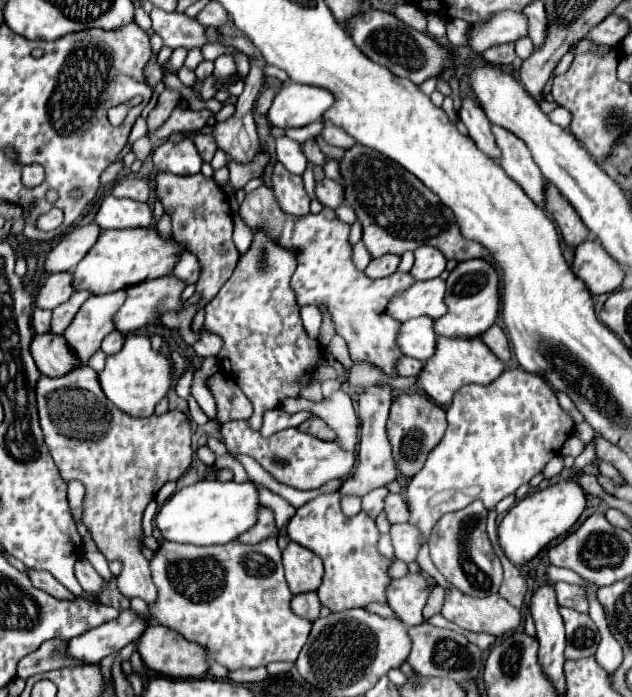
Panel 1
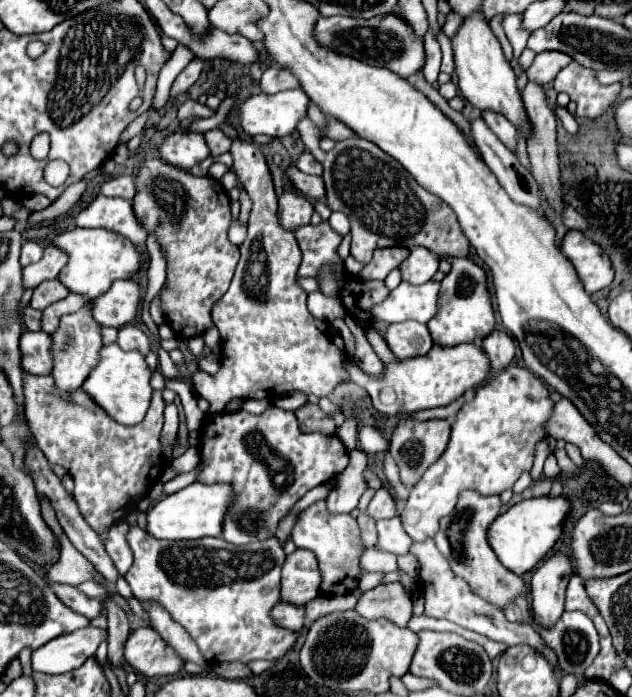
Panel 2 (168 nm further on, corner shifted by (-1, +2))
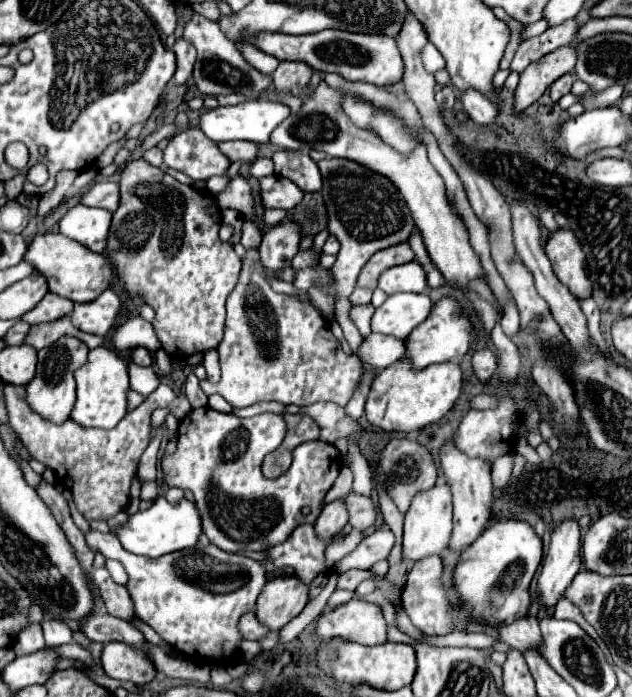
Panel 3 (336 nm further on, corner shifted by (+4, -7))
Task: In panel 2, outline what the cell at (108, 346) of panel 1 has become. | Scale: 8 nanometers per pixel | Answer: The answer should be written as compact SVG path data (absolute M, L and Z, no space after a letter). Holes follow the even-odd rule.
M125 325L125 327L121 327L119 333L117 333L117 341L115 343L123 351L139 349L143 355L147 355L147 351L149 351L149 339L147 339L147 335L137 325Z

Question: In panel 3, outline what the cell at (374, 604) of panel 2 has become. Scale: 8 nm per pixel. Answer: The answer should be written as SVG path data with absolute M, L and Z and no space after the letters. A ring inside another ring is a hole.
M352 598L342 606L326 608L316 622L314 634L322 642L338 638L374 646L386 642L386 620L376 604Z

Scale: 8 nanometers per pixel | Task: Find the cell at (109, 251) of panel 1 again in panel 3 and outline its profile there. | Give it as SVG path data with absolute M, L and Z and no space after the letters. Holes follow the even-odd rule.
M38 234L30 242L24 260L38 270L46 282L48 290L64 296L72 302L88 302L94 300L100 292L104 292L114 282L114 268L108 264L104 254L94 254L82 244L62 236L62 234Z

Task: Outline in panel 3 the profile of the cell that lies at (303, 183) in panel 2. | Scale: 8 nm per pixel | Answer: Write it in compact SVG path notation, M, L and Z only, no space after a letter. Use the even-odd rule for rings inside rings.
M264 176L258 180L260 182L260 198L264 208L284 208L290 210L298 202L302 202L304 192L284 176Z

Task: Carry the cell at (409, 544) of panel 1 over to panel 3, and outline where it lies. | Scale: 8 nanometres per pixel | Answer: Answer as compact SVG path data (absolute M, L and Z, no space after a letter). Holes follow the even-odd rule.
M380 528L368 534L348 556L334 564L336 572L346 572L350 568L368 570L378 560L386 560L394 546L394 534L390 528Z

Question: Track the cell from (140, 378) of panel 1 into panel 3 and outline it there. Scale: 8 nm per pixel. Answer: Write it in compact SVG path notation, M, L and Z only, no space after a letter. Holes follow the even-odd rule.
M106 346L88 352L88 362L74 372L76 378L76 404L72 408L70 420L82 428L114 428L126 414L126 392L128 392L128 366L126 362Z

